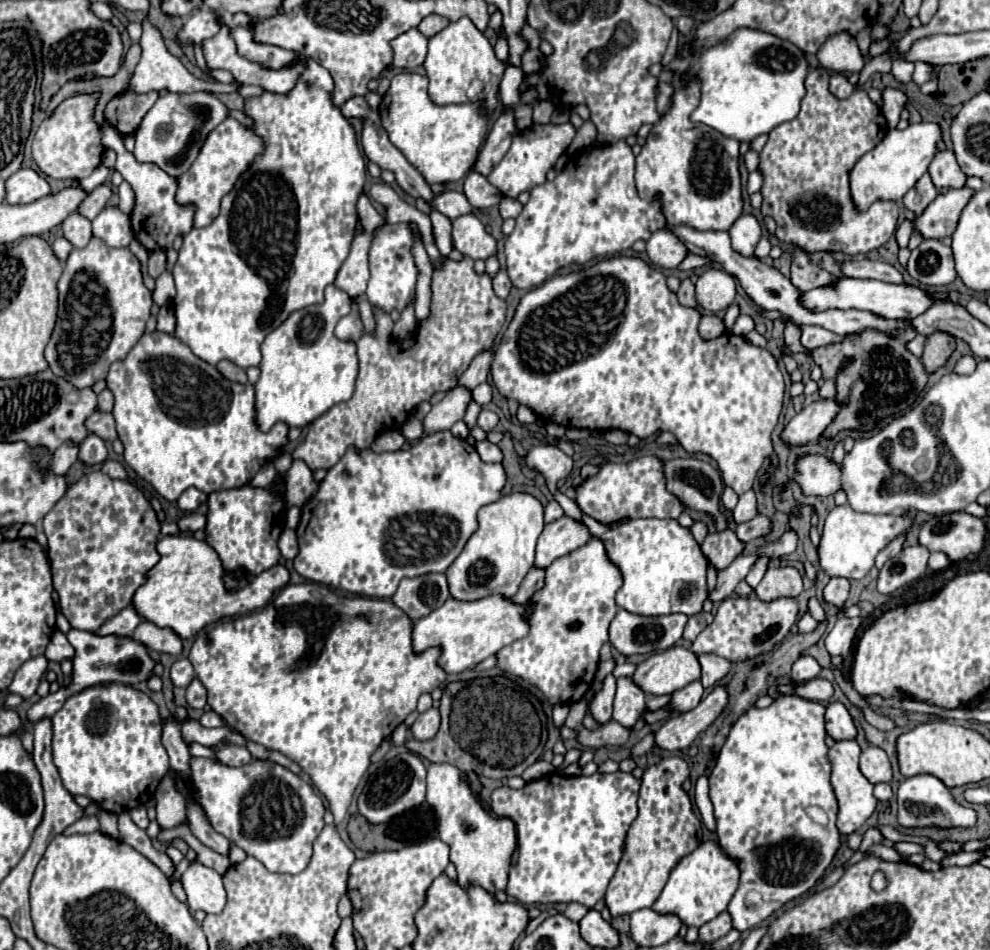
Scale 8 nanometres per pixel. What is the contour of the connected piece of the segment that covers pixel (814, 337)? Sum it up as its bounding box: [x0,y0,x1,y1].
[797,325,845,349]

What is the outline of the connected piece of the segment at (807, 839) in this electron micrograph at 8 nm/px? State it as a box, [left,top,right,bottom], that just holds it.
[709,695,841,933]

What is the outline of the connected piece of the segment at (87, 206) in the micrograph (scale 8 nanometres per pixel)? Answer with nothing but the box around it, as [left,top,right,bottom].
[79,185,113,219]

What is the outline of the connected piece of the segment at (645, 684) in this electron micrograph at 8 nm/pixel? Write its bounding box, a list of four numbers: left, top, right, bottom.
[631,645,697,695]

